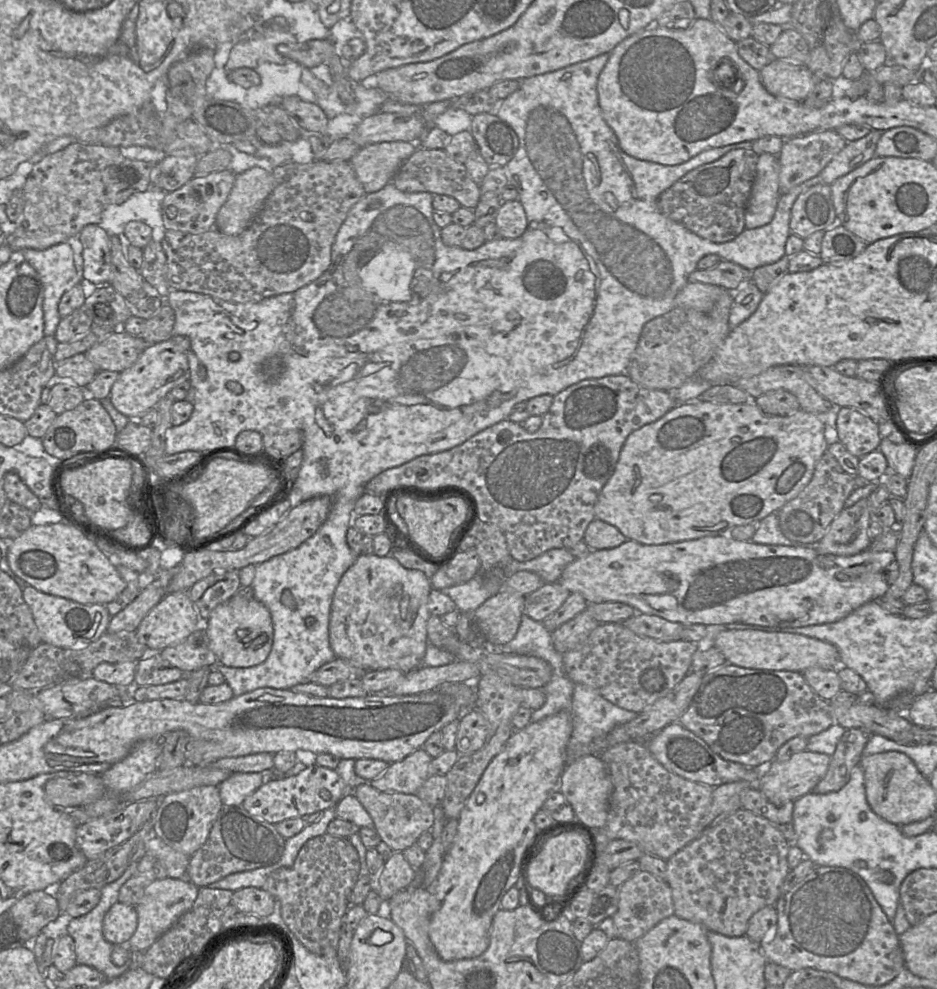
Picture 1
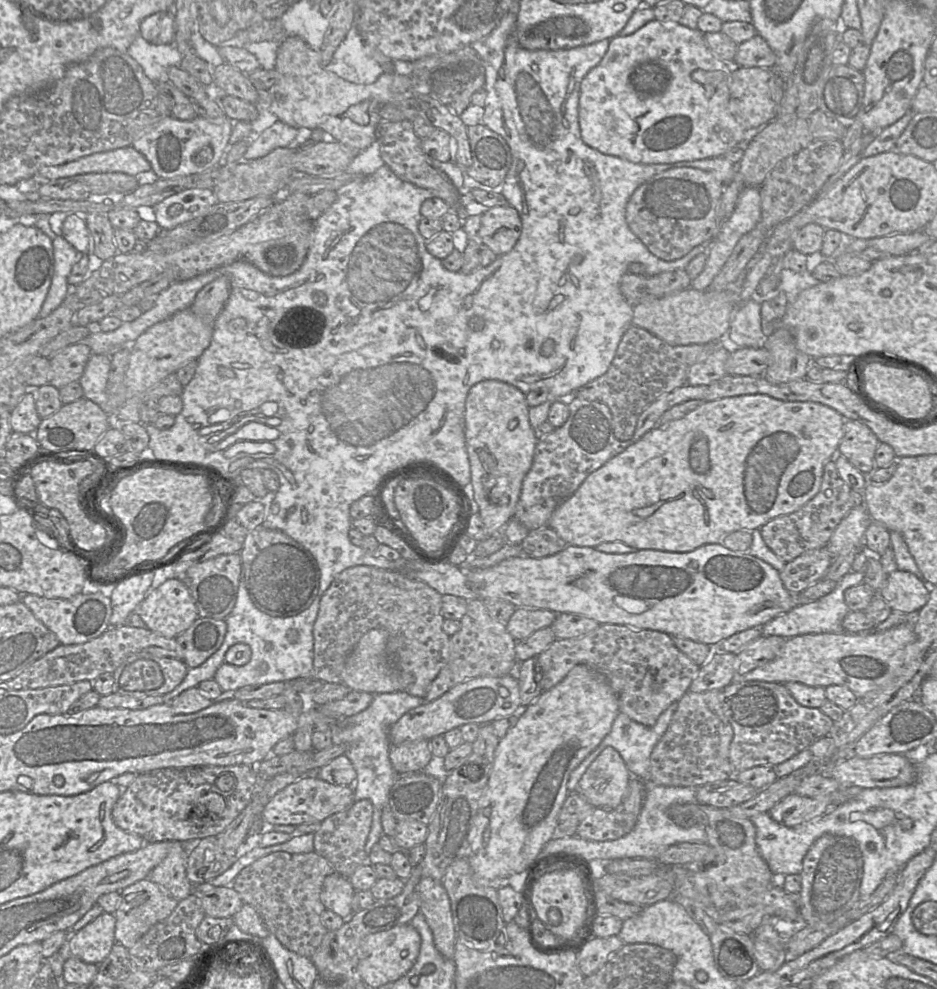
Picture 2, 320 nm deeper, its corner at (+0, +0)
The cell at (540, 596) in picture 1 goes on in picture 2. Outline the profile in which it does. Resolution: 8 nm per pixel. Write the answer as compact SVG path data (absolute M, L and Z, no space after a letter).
M517 608L506 624L516 641L524 640L534 632L551 626L558 613L548 609Z

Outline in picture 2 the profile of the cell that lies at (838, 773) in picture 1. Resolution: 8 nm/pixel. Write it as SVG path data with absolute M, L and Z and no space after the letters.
M793 793L775 804L768 811L768 814L782 825L794 827L822 816L827 813L830 807L832 805L825 799L805 797Z

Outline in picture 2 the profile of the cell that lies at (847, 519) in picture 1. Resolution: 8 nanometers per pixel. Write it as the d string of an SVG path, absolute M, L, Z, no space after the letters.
M825 547L809 550L787 562L780 577L785 588L792 594L799 594L812 584L823 579L833 558Z

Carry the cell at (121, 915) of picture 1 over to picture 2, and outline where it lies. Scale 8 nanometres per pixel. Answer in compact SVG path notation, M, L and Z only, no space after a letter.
M102 913L82 929L72 933L65 942L67 955L86 963L101 964L111 952L115 940L114 913Z

